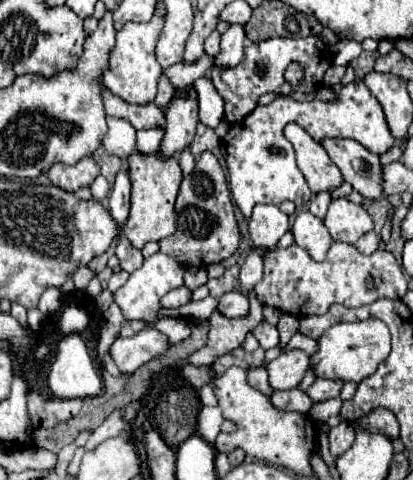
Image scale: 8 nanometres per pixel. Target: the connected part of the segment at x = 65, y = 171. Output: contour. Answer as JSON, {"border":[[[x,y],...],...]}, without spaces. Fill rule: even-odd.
{"border":[[[91,156],[81,158],[73,166],[53,164],[47,172],[47,178],[51,180],[51,184],[65,188],[67,192],[75,192],[81,186],[89,186],[97,176],[99,176],[99,164]]]}

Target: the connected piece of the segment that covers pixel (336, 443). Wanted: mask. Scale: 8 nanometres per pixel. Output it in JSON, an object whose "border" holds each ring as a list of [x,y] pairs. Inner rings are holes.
{"border":[[[341,422],[339,426],[329,430],[329,446],[331,446],[331,456],[337,458],[341,456],[341,452],[345,452],[349,448],[349,444],[353,444],[353,436],[355,436],[355,426],[349,422]]]}

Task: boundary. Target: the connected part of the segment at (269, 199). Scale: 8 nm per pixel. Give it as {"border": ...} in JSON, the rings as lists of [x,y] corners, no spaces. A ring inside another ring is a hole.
{"border":[[[363,80],[343,86],[333,100],[297,102],[287,96],[279,96],[275,102],[267,106],[257,106],[243,122],[235,122],[229,128],[227,140],[225,136],[221,140],[221,152],[225,156],[229,170],[231,194],[235,204],[243,212],[245,220],[249,220],[257,204],[281,204],[285,200],[291,200],[297,208],[301,208],[311,198],[311,190],[295,164],[295,152],[291,150],[291,144],[283,136],[283,128],[289,122],[297,122],[299,126],[303,126],[317,142],[327,136],[353,138],[373,154],[385,154],[395,144],[381,104],[363,84]],[[271,146],[285,150],[285,154],[283,156],[269,154]]]}

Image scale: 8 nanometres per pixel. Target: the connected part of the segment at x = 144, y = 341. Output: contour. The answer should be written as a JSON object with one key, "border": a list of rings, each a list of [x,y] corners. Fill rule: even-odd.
{"border":[[[145,326],[141,332],[137,332],[131,338],[119,336],[111,344],[111,356],[121,372],[133,374],[137,368],[141,368],[149,360],[155,360],[157,356],[165,354],[169,346],[171,344],[165,334],[161,334],[155,328]]]}

